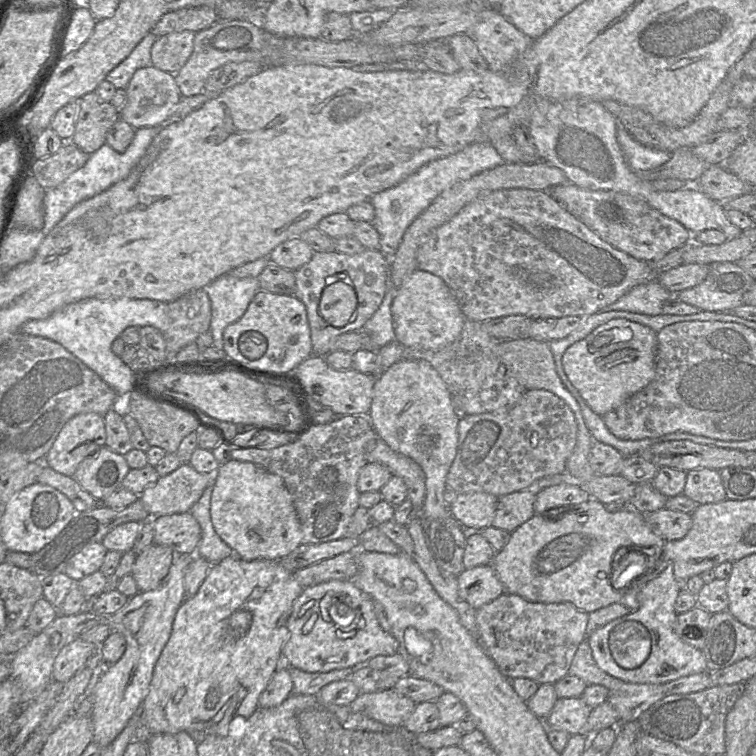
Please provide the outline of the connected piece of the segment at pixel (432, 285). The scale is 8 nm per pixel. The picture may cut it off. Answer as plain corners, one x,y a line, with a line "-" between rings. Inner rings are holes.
419,269
396,291
391,312
396,340
414,349
437,350
451,344
460,336
466,321
455,295
445,282

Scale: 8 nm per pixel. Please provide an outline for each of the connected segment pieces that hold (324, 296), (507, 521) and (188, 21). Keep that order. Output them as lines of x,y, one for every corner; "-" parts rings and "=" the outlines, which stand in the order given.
342,281
326,286
321,294
319,313
333,327
343,327
356,316
355,289
=
526,489
499,497
491,525
512,533
535,515
534,502
537,493
=
201,6
168,11
155,24
150,32
161,37
174,32
199,32
220,19
214,9

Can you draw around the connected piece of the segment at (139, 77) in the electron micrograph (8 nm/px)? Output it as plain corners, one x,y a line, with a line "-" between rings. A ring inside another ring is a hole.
152,65
138,69
126,87
127,101
119,111
119,119
127,122
135,130
143,127
163,126
172,120
174,109
182,98
174,75

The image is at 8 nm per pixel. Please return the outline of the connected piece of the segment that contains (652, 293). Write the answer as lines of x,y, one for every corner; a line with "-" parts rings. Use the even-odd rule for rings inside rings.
657,281
647,282
635,286
602,311
621,310
651,316
659,315
664,301
672,294

